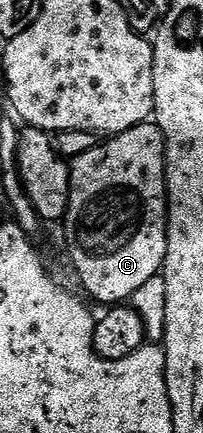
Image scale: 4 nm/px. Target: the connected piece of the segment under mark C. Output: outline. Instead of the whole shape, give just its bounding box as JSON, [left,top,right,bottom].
[61,122,167,306]

